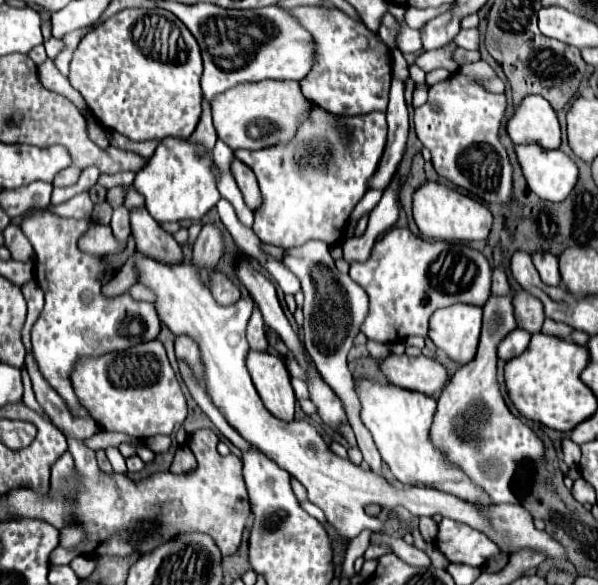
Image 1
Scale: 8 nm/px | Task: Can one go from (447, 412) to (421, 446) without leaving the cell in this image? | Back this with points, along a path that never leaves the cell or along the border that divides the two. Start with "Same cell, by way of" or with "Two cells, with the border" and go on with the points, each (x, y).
Two cells, with the border (436, 397), (437, 409), (431, 428), (431, 440), (434, 445), (437, 445), (449, 457), (452, 463), (459, 465), (459, 468), (467, 477)

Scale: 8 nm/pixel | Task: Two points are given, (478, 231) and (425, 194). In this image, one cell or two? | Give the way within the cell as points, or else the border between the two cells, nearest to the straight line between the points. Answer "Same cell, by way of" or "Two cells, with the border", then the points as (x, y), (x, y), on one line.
Same cell, by way of (475, 226), (459, 217), (439, 205)

